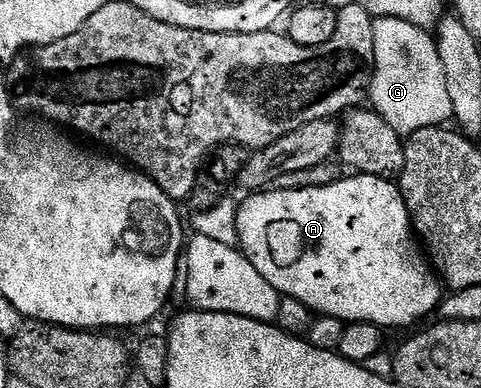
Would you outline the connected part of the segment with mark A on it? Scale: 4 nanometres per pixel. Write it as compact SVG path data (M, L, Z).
M362 173L345 176L333 185L326 187L314 187L313 189L273 188L271 191L256 191L245 197L248 198L239 202L240 210L236 220L240 236L239 248L244 256L250 259L250 263L254 263L254 267L258 267L262 279L266 279L266 283L270 283L270 287L277 289L283 296L293 297L306 303L306 307L310 307L313 314L322 317L336 317L345 323L365 321L379 325L385 331L391 331L391 329L404 329L407 325L412 325L415 321L420 321L423 317L428 317L431 313L435 314L439 310L442 300L442 292L440 293L442 282L414 236L412 220L408 214L404 196L401 195L400 186L395 180L387 177L371 177Z

